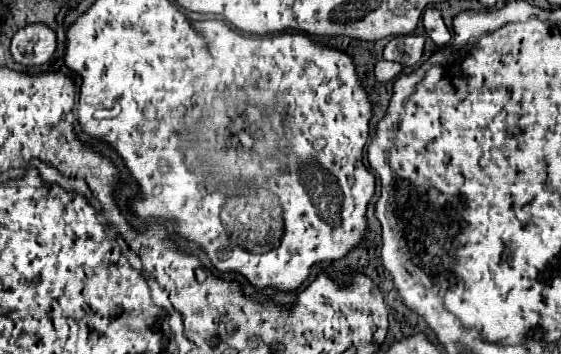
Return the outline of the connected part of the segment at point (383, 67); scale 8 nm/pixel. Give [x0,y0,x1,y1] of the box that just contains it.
[375,60,403,82]

